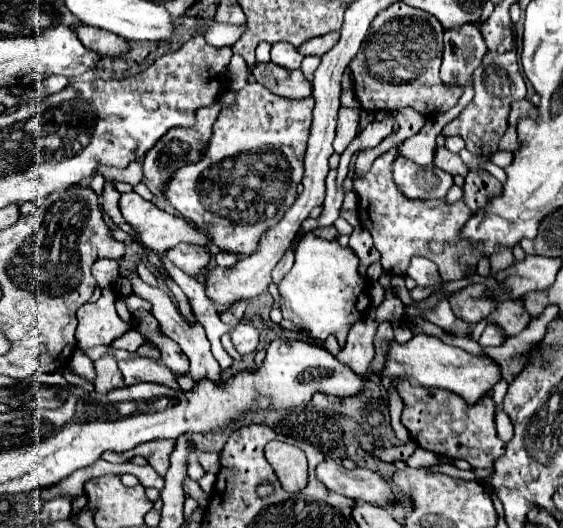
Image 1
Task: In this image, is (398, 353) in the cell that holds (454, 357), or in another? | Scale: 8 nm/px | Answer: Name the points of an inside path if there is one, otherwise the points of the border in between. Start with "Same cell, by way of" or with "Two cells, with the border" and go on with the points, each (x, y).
Same cell, by way of (426, 352)

